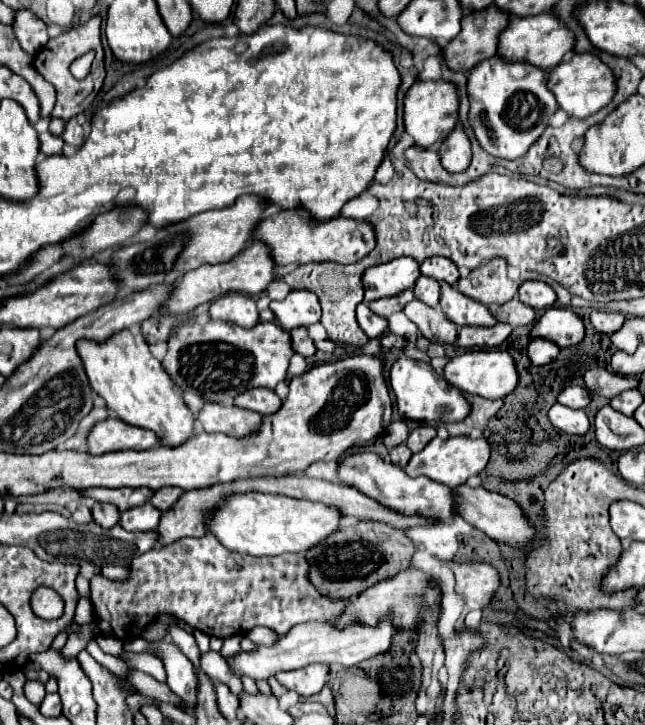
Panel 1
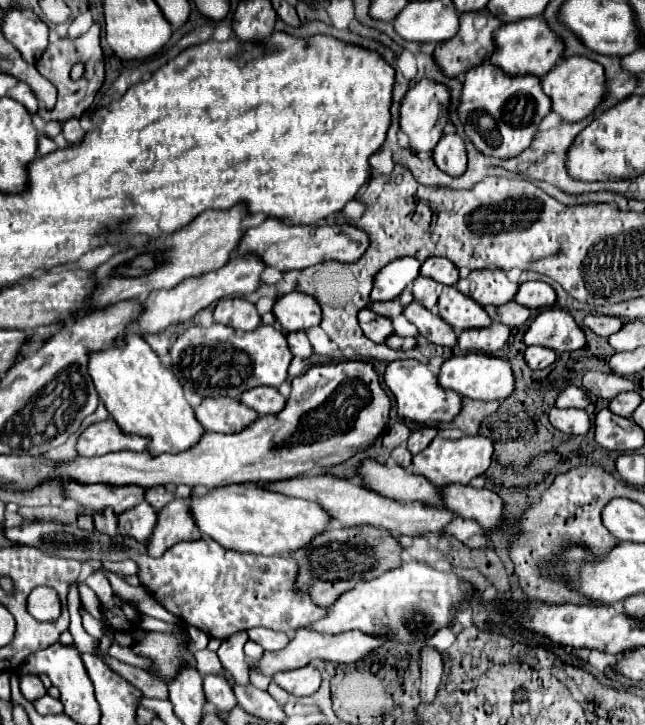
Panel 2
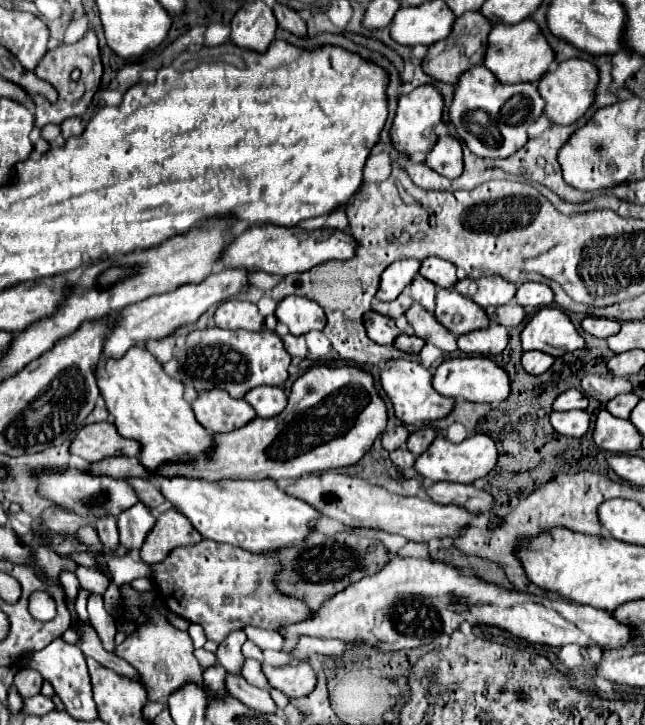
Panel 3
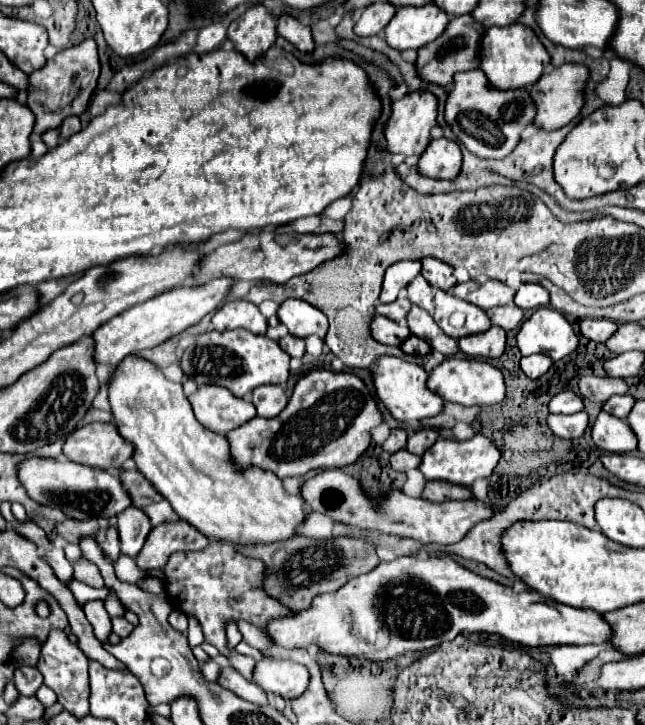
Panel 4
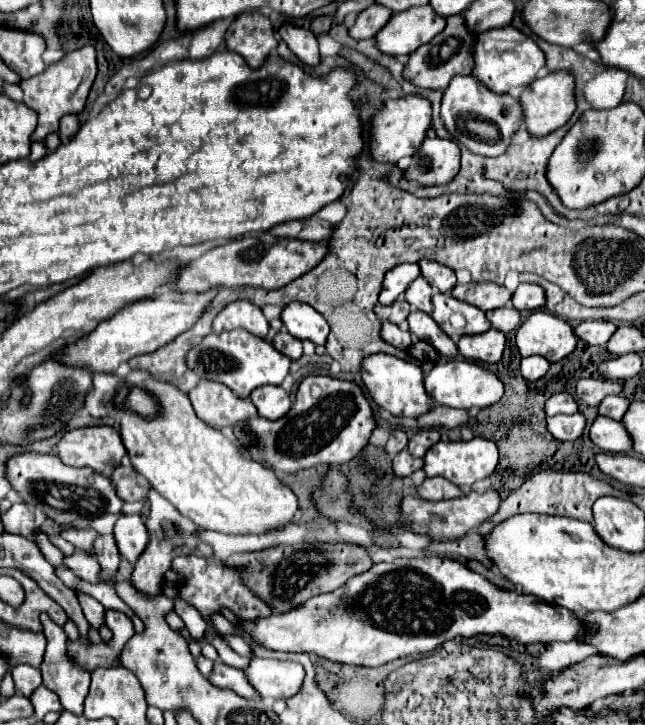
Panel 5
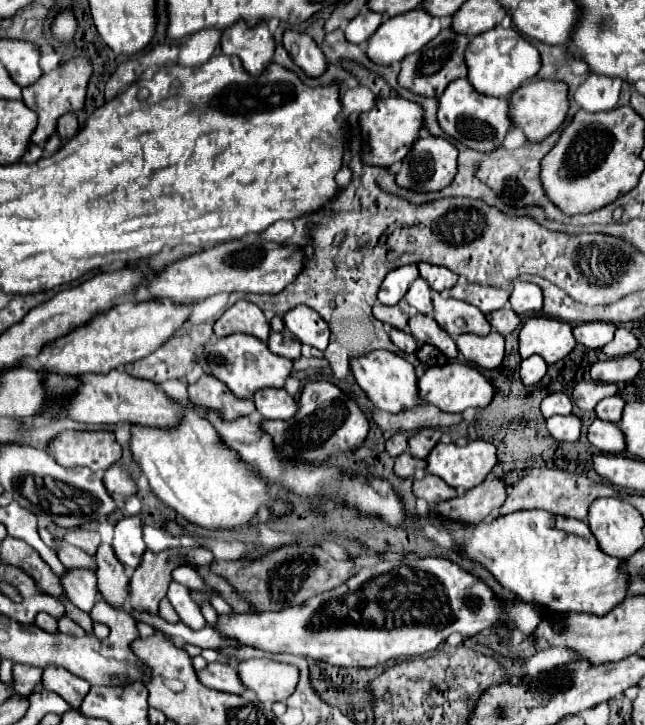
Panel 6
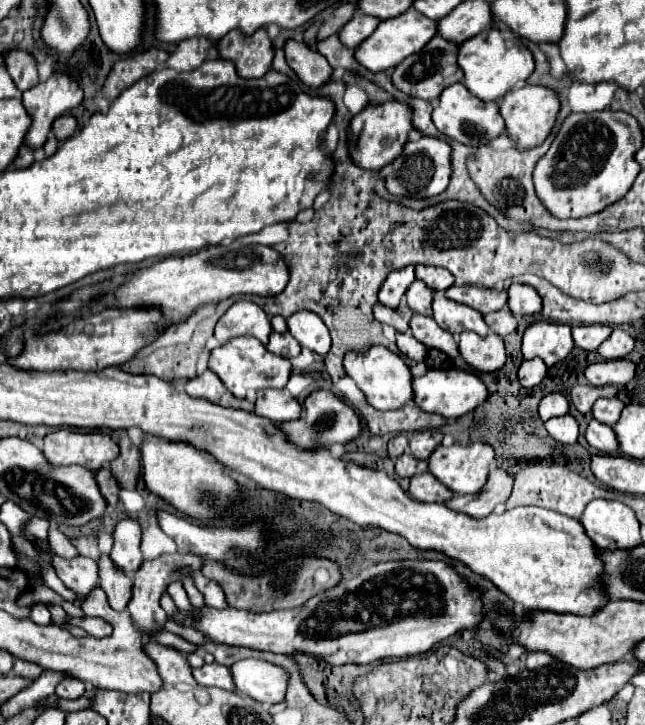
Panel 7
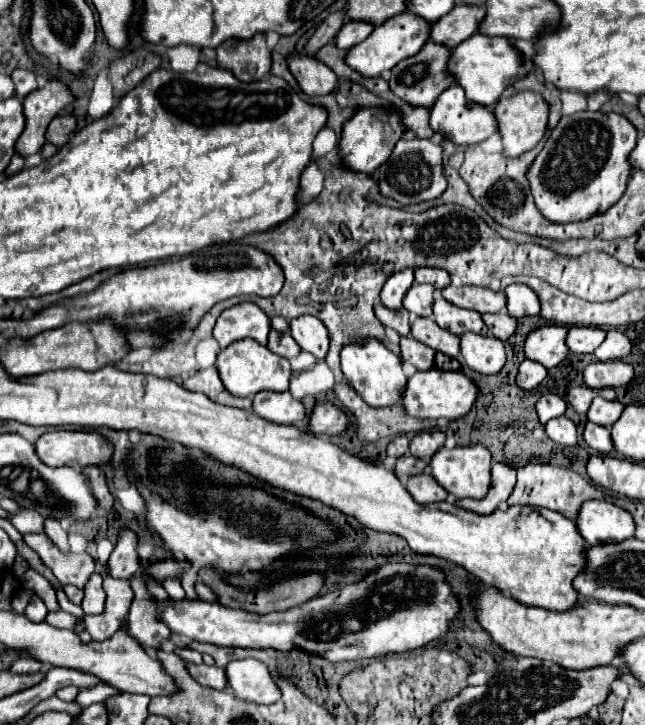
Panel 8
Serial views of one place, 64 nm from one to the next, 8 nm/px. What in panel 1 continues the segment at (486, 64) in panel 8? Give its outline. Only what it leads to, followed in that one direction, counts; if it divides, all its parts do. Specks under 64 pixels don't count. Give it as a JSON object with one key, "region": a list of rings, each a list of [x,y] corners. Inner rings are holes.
{"region":[[[544,12],[528,18],[512,18],[508,28],[500,34],[498,54],[506,62],[524,60],[534,66],[540,66],[542,70],[552,70],[564,60],[564,56],[568,56],[574,50],[574,44],[576,44],[574,32],[560,18],[556,18],[556,14]]]}

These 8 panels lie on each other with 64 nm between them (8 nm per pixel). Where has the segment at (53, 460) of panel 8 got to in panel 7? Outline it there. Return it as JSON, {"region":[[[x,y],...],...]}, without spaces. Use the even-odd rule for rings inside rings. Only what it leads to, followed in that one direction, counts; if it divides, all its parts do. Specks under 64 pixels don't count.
{"region":[[[58,430],[46,436],[42,452],[54,466],[78,464],[96,472],[108,466],[120,448],[106,432]]]}

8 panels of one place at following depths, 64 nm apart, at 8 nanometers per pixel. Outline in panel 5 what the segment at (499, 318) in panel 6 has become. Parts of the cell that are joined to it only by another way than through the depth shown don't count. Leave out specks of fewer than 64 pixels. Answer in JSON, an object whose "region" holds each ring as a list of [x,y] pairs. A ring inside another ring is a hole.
{"region":[[[506,304],[504,308],[496,308],[496,310],[486,312],[486,318],[492,322],[494,328],[498,328],[502,332],[512,332],[520,326],[522,316],[512,304]]]}

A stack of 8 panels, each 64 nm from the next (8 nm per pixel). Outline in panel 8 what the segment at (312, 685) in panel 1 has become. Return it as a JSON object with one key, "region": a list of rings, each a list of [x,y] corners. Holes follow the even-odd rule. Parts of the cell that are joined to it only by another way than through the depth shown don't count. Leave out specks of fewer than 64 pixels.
{"region":[[[254,658],[230,662],[226,666],[228,688],[240,698],[256,704],[274,704],[282,698],[280,686],[272,678],[268,666]]]}

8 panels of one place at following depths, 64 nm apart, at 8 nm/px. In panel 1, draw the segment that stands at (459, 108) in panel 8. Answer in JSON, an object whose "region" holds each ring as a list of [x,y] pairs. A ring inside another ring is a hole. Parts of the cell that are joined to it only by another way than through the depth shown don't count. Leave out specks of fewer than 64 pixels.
{"region":[[[492,56],[470,70],[468,76],[470,98],[470,126],[480,146],[496,158],[514,160],[528,152],[528,148],[544,134],[548,120],[558,110],[554,94],[548,90],[544,72],[528,62],[504,62]]]}

